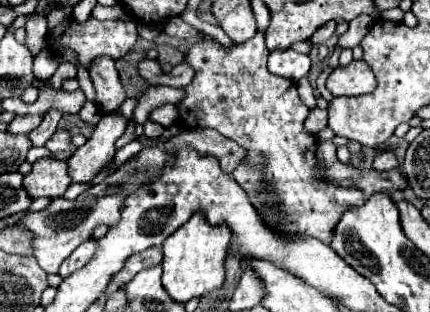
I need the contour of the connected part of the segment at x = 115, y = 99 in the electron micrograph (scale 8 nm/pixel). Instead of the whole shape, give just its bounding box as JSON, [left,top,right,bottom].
[89,58,127,112]

